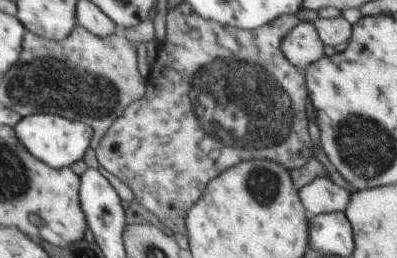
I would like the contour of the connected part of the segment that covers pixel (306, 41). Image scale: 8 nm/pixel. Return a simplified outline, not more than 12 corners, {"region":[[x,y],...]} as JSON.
{"region":[[300,21],[280,42],[294,66],[324,56],[314,24]]}

